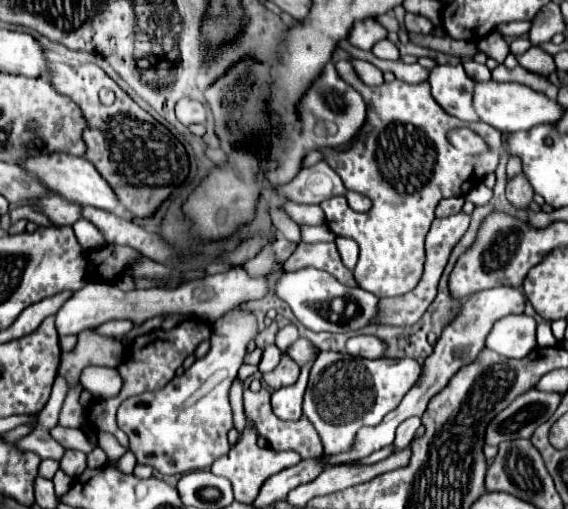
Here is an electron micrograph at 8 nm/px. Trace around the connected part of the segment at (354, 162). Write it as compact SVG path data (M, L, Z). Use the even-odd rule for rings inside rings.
M339 61L339 63L335 63L335 67L339 69L339 75L349 85L359 89L359 93L367 101L367 121L365 121L363 129L359 131L359 141L349 151L335 153L331 149L325 149L325 161L337 171L337 175L343 179L345 187L349 191L357 191L357 193L369 197L373 201L373 207L367 213L355 213L347 205L347 199L343 195L325 199L319 207L325 213L327 227L337 237L349 237L359 245L359 261L357 261L357 267L353 269L353 277L355 277L357 285L365 291L371 291L377 297L405 295L419 283L419 277L423 273L423 257L425 257L423 241L425 241L431 221L435 219L437 203L445 197L465 197L487 173L495 171L497 159L499 159L499 149L501 149L501 131L497 131L491 125L481 123L481 121L467 125L467 121L459 121L457 117L443 113L443 109L431 97L427 83L409 85L409 83L395 79L393 83L383 83L381 87L367 87L357 79L349 61ZM455 127L469 127L475 133L479 133L489 143L489 147L491 147L489 153L495 153L495 155L485 153L479 157L467 157L467 155L455 157L445 139L445 133Z

